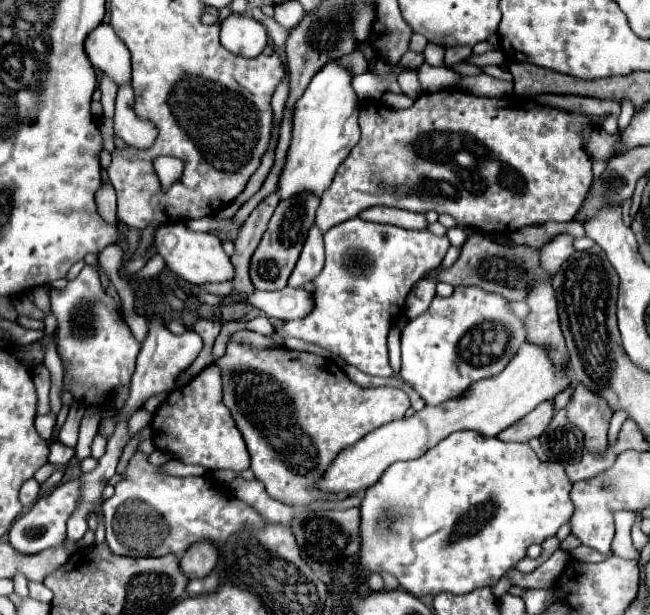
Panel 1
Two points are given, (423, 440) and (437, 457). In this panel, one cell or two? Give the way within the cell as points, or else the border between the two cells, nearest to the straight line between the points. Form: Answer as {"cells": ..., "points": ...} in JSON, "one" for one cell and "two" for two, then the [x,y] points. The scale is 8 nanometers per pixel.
{"cells":"two","points":[[381,475],[393,463],[422,457],[429,449],[432,449],[443,439],[449,437],[451,433],[471,430],[478,431],[488,437]]}

